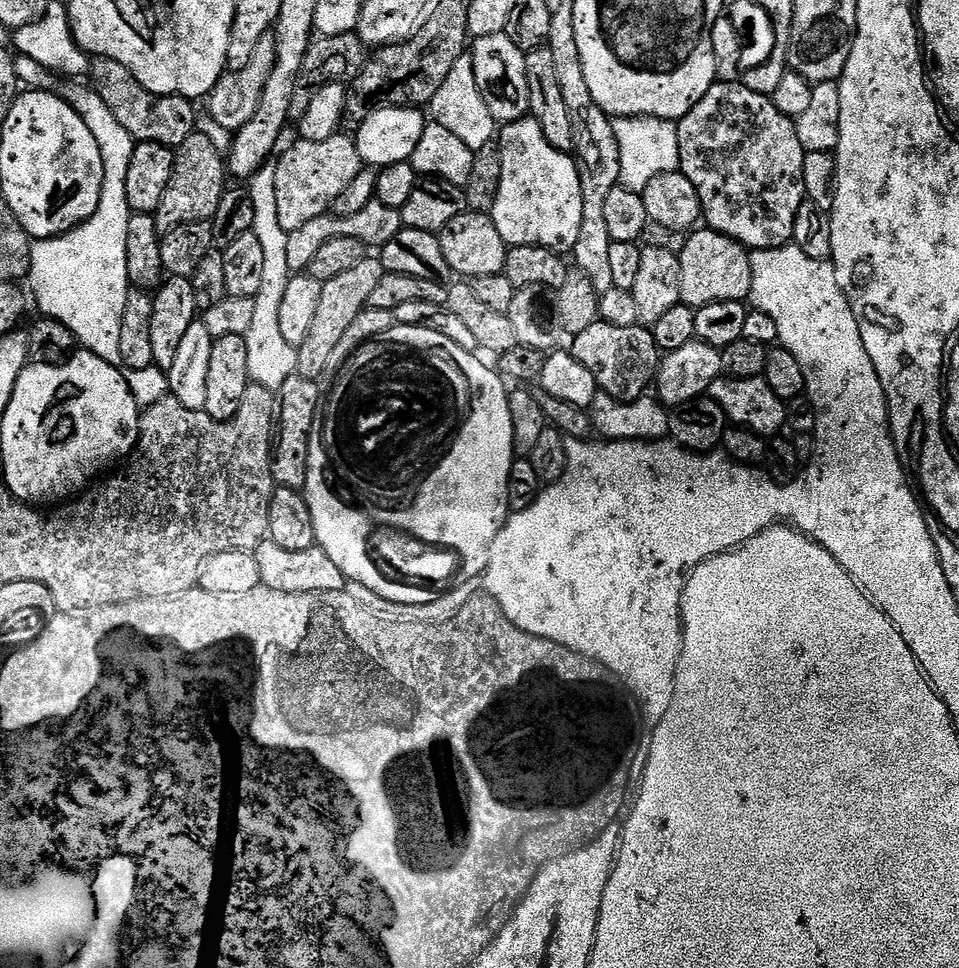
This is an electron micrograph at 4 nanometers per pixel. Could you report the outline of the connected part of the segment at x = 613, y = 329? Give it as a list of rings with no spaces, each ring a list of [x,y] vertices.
[[[599,319],[594,326],[571,337],[570,351],[590,374],[594,374],[597,389],[613,398],[632,401],[645,395],[653,387],[656,371],[660,368],[662,351],[656,345],[655,336],[648,326],[610,326]]]

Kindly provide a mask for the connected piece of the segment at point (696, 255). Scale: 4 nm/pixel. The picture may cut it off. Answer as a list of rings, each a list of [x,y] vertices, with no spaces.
[[[704,226],[689,235],[686,246],[678,255],[682,270],[681,304],[698,309],[702,306],[710,306],[714,302],[747,301],[749,299],[752,285],[750,252],[734,238]]]

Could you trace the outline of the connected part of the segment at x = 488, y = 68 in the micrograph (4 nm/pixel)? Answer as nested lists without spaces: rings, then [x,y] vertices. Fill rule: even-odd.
[[[503,31],[494,35],[477,37],[470,46],[474,62],[474,76],[482,98],[490,109],[491,116],[498,124],[506,125],[511,121],[523,120],[531,111],[529,106],[529,82],[526,79],[527,53],[521,50],[513,39]]]

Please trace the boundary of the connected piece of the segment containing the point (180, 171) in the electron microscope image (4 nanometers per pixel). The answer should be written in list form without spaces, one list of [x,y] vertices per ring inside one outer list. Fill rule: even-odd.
[[[199,130],[190,134],[180,148],[175,149],[176,161],[174,174],[170,178],[170,186],[166,186],[166,194],[155,212],[156,225],[161,234],[186,223],[202,223],[211,221],[218,210],[218,204],[226,191],[226,160],[220,151]]]

